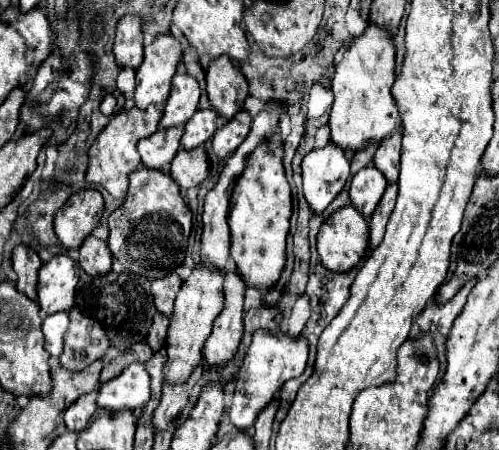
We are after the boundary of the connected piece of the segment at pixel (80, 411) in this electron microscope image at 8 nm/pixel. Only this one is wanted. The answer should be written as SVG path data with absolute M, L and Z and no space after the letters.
M97 392L83 394L83 398L75 400L65 412L67 430L69 432L81 432L87 426L91 414L95 414L95 410L97 410Z

